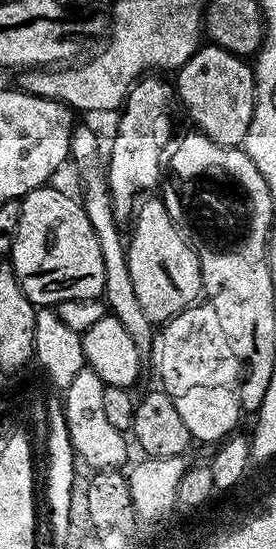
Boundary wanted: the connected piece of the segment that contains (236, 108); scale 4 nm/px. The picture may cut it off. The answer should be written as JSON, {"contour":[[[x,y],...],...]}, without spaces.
{"contour":[[[216,45],[198,46],[186,63],[176,72],[177,87],[175,83],[175,95],[181,98],[189,119],[194,123],[196,130],[209,138],[212,143],[218,143],[223,147],[241,147],[247,137],[247,129],[251,125],[253,106],[255,105],[255,93],[257,88],[253,81],[253,67],[242,56],[233,55],[224,47]]]}

